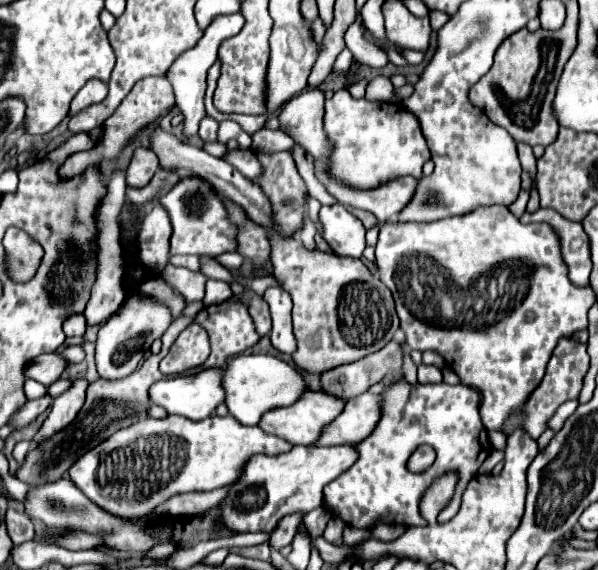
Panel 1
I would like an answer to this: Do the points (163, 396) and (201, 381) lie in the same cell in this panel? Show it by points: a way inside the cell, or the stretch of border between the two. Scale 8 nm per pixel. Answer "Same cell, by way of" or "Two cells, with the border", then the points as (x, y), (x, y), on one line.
Same cell, by way of (166, 402)

